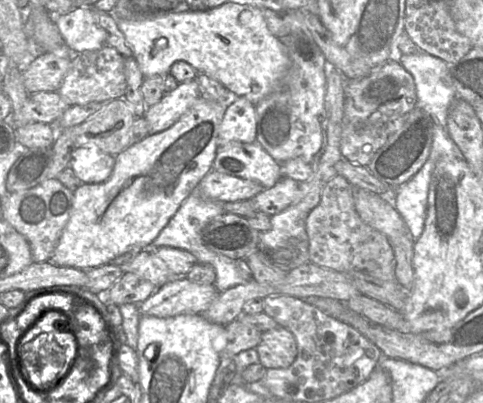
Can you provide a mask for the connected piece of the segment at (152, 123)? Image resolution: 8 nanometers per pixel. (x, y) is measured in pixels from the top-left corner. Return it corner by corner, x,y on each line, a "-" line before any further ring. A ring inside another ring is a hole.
196,79
182,82
176,89
165,93
158,103
147,109
143,116
149,134
153,135
170,128
192,107
198,97

